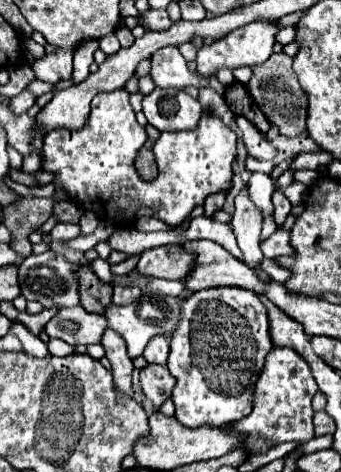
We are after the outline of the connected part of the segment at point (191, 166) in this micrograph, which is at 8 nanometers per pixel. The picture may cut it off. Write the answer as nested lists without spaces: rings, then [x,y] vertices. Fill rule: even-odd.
[[[127,89],[111,91],[111,93],[99,93],[91,101],[91,115],[87,125],[81,131],[67,131],[67,129],[55,129],[53,133],[47,133],[43,139],[43,171],[53,173],[53,185],[57,189],[63,189],[69,201],[79,205],[83,211],[93,211],[101,221],[109,221],[117,227],[133,225],[141,217],[155,217],[165,221],[167,225],[175,227],[181,225],[183,219],[197,207],[203,205],[207,195],[217,191],[227,191],[231,187],[231,163],[237,155],[235,143],[237,135],[211,111],[205,111],[199,127],[193,131],[177,131],[177,133],[161,133],[159,139],[153,141],[153,153],[157,163],[157,177],[151,181],[145,181],[137,167],[137,155],[141,147],[147,143],[145,129],[137,123],[135,111],[129,105],[129,93]]]

